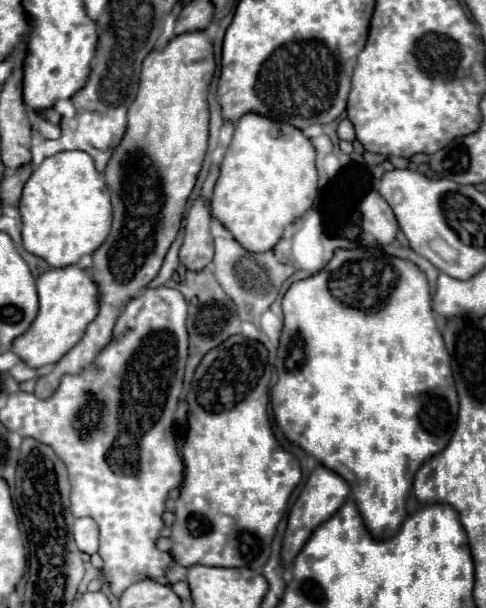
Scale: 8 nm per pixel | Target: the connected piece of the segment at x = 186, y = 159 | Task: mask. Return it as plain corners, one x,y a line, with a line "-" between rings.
205,32
175,36
165,48
151,52
143,60
139,90
127,110
127,132
105,168
113,204
113,228
93,254
91,276
101,294
99,314
87,326
81,342
55,364
53,372
37,380
35,396
49,398
57,390
61,376
89,368
95,356
111,342
115,320
125,304
157,276
181,228
187,198
205,158
209,136
207,86
215,68
213,44

